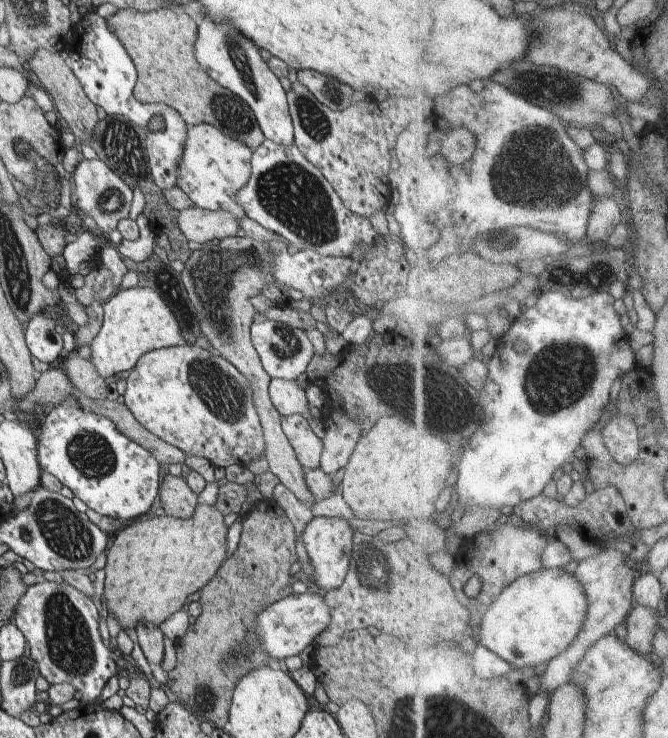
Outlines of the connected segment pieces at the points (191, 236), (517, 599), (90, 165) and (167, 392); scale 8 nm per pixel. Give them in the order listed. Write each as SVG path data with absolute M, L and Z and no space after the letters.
M194 206L180 211L178 228L188 241L204 245L210 240L241 234L239 221L228 212L210 211Z
M563 567L545 568L516 580L488 610L479 644L506 658L516 669L549 664L571 648L587 624L591 608L586 588Z
M82 160L71 174L76 212L90 222L100 226L100 231L108 237L117 230L118 224L127 219L133 199L133 191L102 160Z
M190 339L177 346L163 347L140 356L126 378L124 404L136 421L152 435L190 457L205 458L214 467L245 466L251 460L262 458L265 452L263 431L245 377L221 355L193 345Z

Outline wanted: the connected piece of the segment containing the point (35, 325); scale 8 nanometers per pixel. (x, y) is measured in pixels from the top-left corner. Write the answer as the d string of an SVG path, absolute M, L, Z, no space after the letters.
M44 312L32 316L24 326L26 347L31 356L53 366L62 357L63 336L56 332L58 321Z

